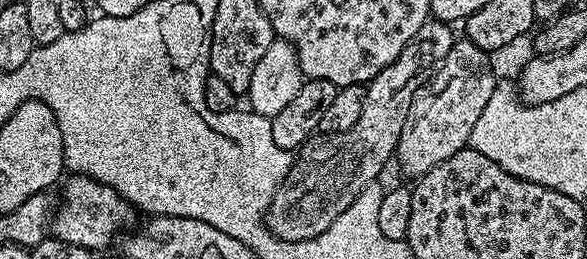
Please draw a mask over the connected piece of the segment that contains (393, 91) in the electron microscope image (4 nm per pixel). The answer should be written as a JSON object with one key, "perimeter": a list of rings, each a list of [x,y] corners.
{"perimeter":[[[432,18],[426,20],[423,26],[419,26],[419,34],[415,34],[415,38],[411,38],[411,42],[403,46],[399,58],[395,58],[391,66],[387,66],[376,78],[369,81],[365,88],[363,114],[359,114],[355,126],[351,126],[351,130],[346,132],[326,135],[321,138],[325,140],[319,141],[314,148],[306,147],[300,153],[302,164],[300,160],[287,182],[278,188],[269,204],[268,212],[263,217],[273,235],[287,242],[303,242],[323,234],[323,230],[327,230],[327,226],[331,226],[331,222],[335,222],[335,218],[339,218],[339,214],[343,214],[343,210],[347,210],[347,206],[351,206],[355,198],[359,198],[361,191],[378,179],[377,175],[384,170],[385,163],[394,159],[399,134],[403,130],[403,122],[407,122],[407,114],[411,110],[413,100],[430,76],[437,71],[437,65],[443,62],[443,58],[447,58],[451,46],[455,43],[455,35],[453,36],[449,28],[452,27],[446,21]]]}

